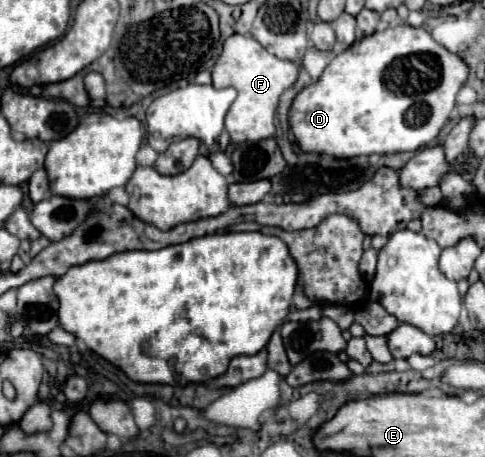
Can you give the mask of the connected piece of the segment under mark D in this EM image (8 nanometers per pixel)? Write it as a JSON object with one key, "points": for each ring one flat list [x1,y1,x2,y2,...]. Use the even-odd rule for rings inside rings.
{"points":[[409,24,389,26,361,38,351,48,337,54,321,78,297,94,289,112,291,132,303,152,331,154,335,158,417,150,435,140,439,130,447,124,451,110,455,108,457,92,467,82,467,76,469,66,465,60,435,42,427,28],[409,112,415,114,413,122,409,120]]}

